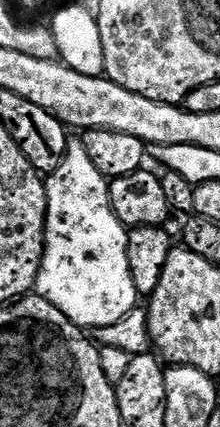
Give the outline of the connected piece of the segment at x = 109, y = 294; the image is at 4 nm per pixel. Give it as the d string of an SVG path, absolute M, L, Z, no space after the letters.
M80 139L69 140L68 153L46 181L48 214L44 228L44 258L35 292L54 303L54 307L58 307L58 311L62 311L66 319L85 331L110 327L118 323L118 319L130 315L130 311L138 305L138 294L130 275L130 259L126 259L128 230L118 219L118 215L114 215L108 183L109 178L102 176L98 167L94 167L84 142Z

